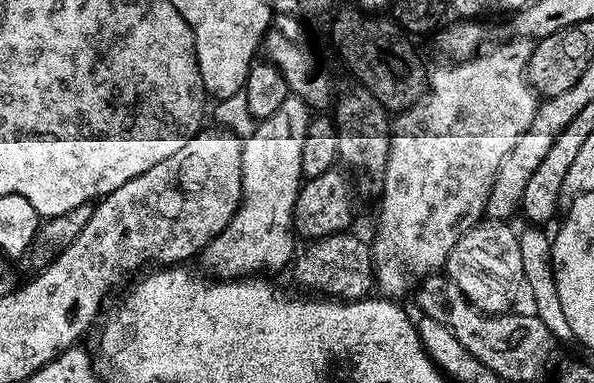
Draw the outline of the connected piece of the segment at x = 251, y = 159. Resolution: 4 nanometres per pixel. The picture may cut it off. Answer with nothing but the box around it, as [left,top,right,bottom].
[200,94,312,278]

